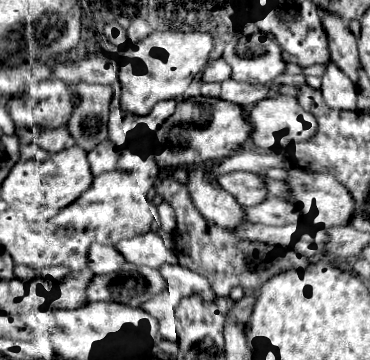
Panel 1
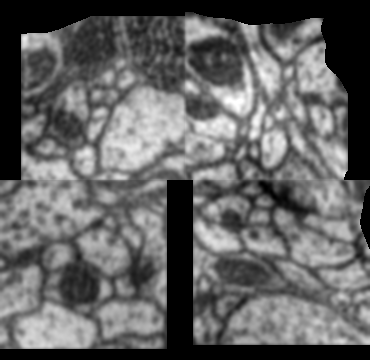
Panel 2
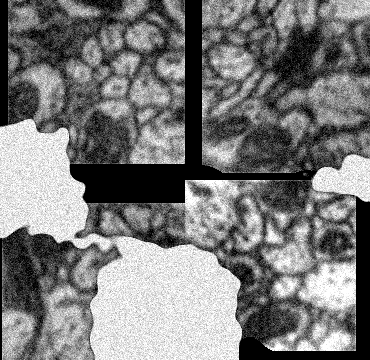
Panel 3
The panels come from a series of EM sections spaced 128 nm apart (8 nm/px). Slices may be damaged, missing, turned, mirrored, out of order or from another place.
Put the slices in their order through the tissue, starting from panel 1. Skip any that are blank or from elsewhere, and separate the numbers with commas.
1, 2, 3

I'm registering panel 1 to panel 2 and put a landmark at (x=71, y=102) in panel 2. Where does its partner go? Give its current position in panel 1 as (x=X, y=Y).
(x=84, y=76)

